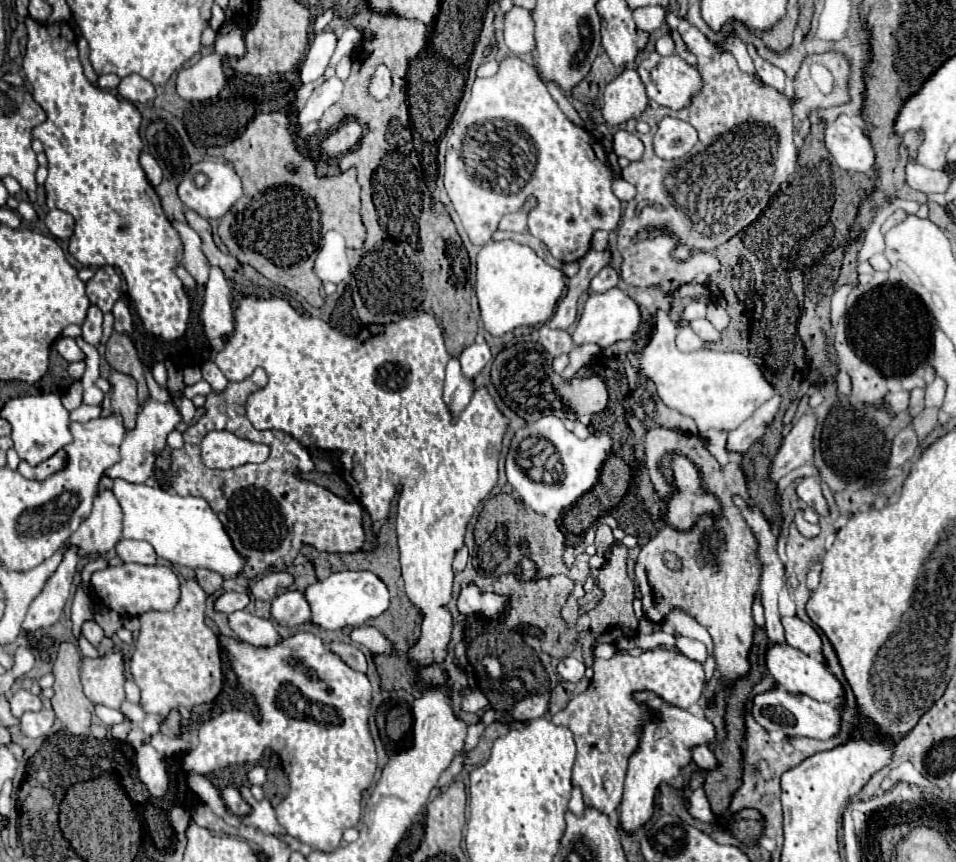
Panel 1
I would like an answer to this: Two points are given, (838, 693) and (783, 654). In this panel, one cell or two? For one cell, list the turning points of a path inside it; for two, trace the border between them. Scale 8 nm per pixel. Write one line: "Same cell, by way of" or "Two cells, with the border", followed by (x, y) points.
Same cell, by way of (803, 678), (800, 671)

